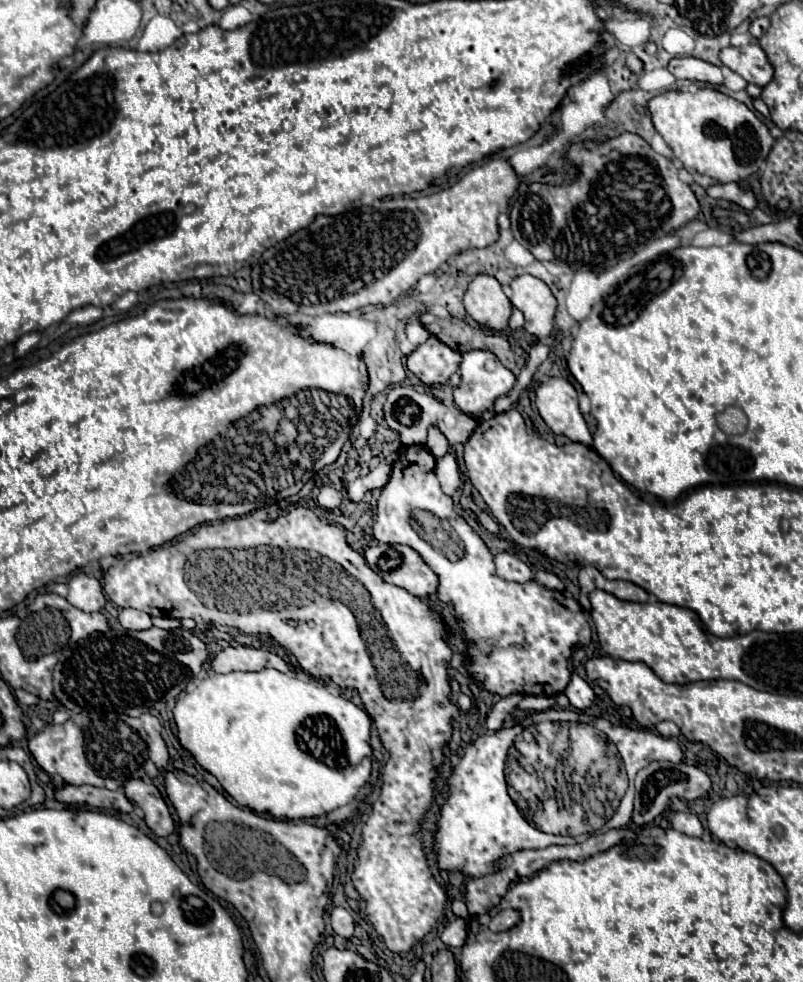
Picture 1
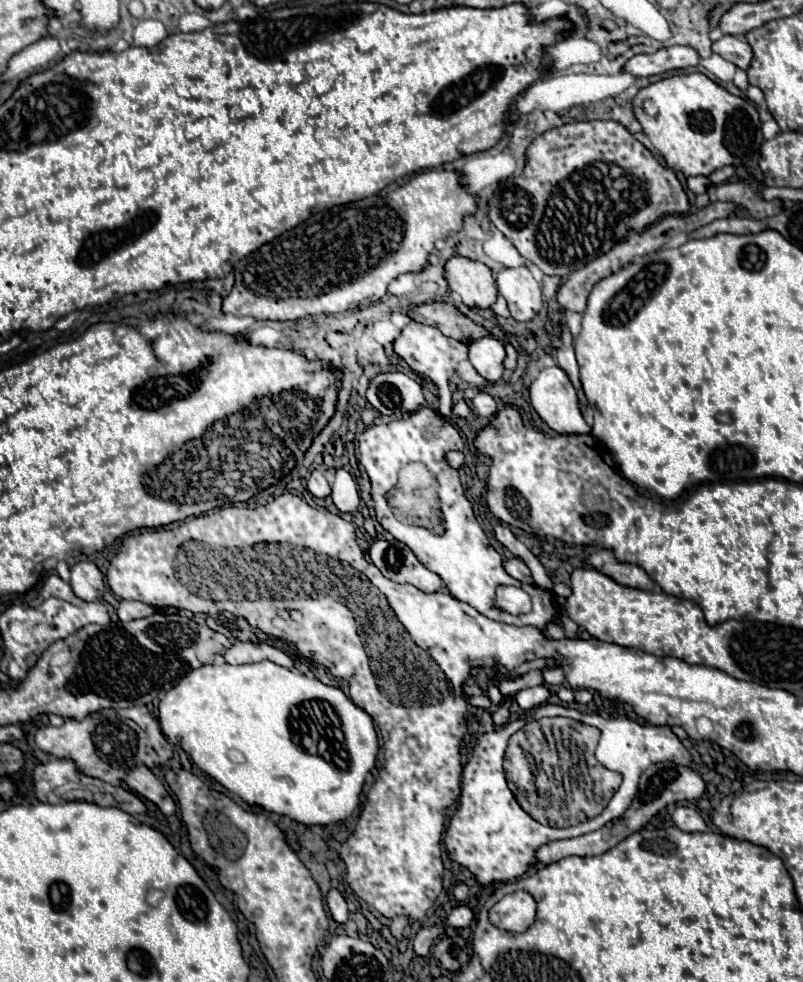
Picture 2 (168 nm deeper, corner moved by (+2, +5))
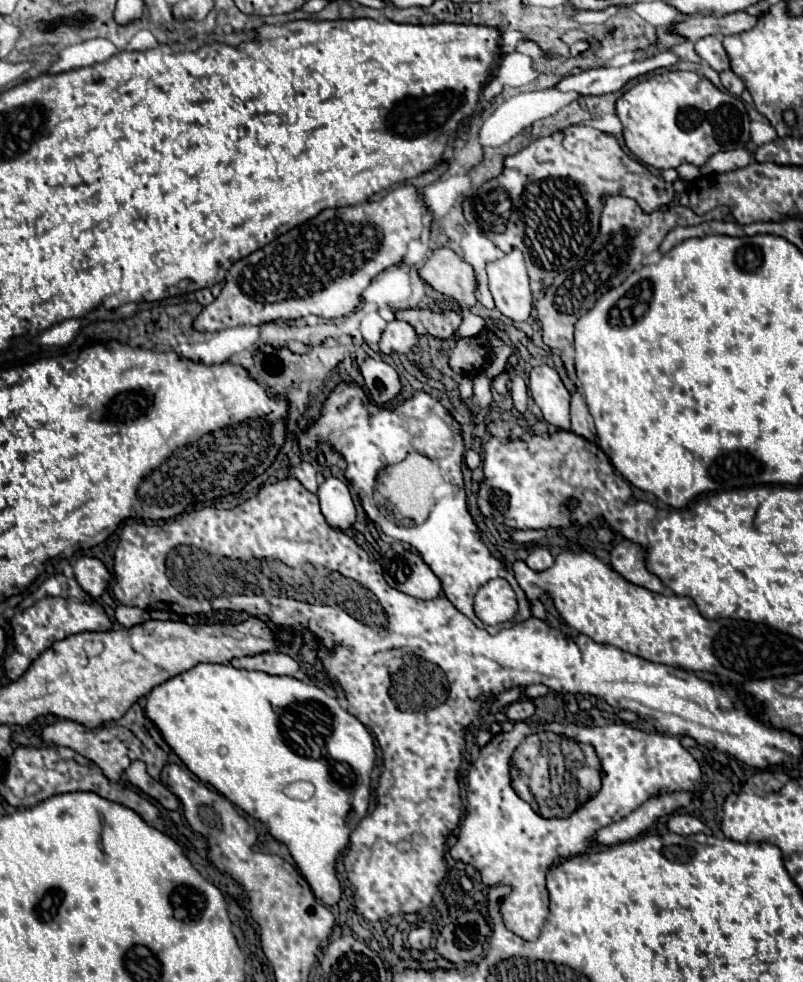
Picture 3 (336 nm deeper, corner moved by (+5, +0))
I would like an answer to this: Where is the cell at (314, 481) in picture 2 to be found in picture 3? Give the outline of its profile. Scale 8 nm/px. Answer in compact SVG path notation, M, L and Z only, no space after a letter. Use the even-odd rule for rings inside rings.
M299 462L295 466L295 478L309 490L309 492L317 492L317 480L315 480L315 468L309 462Z

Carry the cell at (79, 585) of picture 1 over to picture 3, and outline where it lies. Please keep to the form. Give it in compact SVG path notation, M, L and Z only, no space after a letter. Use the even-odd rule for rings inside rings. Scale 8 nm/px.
M93 556L77 558L77 562L73 564L73 570L75 570L75 580L91 598L99 598L111 580L107 566Z

